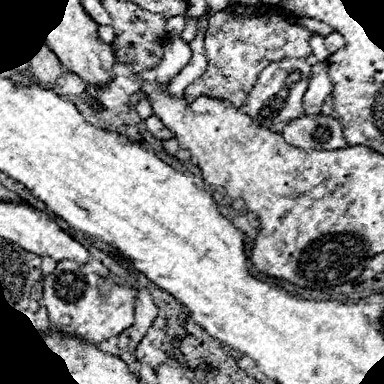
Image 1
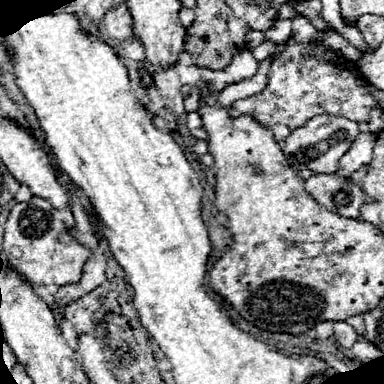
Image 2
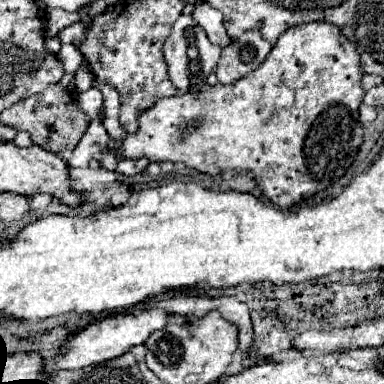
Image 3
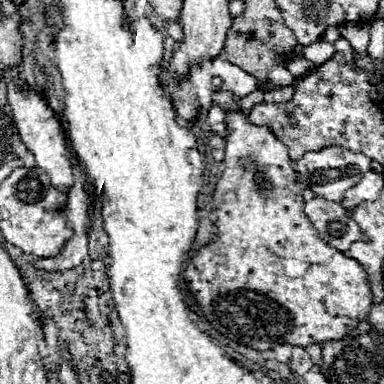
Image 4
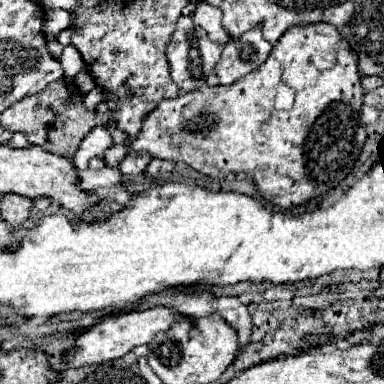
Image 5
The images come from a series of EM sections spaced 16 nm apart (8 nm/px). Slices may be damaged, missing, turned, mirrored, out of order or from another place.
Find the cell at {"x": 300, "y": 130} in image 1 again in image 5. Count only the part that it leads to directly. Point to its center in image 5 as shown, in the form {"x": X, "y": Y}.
{"x": 243, "y": 56}

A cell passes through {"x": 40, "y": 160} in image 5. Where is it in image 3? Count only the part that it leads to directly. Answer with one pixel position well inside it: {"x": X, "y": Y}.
{"x": 4, "y": 167}

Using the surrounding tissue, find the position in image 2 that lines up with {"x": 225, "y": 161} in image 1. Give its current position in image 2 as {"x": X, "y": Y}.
{"x": 242, "y": 183}

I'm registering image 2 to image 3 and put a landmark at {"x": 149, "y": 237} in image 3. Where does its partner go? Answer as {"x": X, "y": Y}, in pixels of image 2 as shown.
{"x": 135, "y": 166}

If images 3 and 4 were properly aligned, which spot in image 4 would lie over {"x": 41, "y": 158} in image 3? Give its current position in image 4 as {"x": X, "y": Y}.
{"x": 219, "y": 28}

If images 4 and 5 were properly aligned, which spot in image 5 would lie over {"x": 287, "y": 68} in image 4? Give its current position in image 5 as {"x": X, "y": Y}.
{"x": 85, "y": 92}

